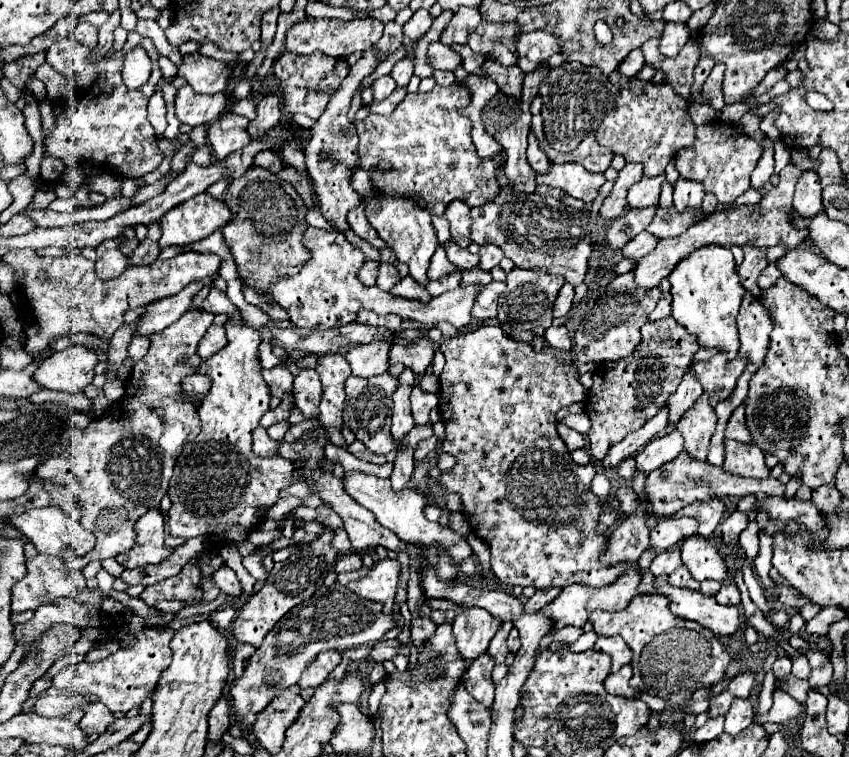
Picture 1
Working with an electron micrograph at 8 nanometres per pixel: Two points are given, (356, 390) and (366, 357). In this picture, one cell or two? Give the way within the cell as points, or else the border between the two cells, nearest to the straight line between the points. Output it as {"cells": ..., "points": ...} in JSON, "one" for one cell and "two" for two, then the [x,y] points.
{"cells":"two","points":[[351,375],[358,376],[359,378],[372,378],[373,376],[384,374],[387,370]]}

